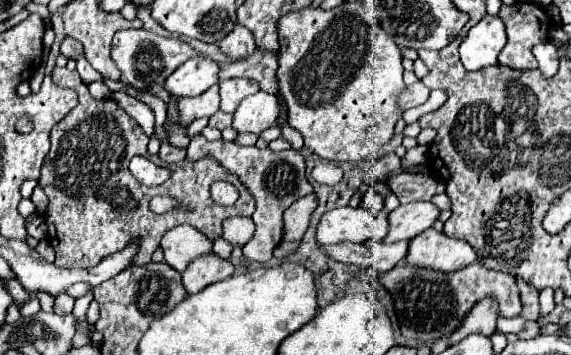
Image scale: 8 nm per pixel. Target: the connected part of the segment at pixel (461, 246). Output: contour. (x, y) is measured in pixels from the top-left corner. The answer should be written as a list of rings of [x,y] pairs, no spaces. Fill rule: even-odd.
[[[429,228],[427,232],[421,232],[411,240],[405,262],[409,266],[449,274],[477,262],[477,254],[467,242],[449,238],[443,232]]]

